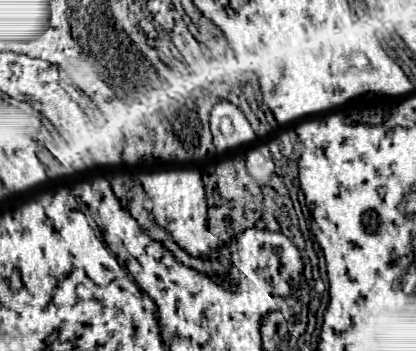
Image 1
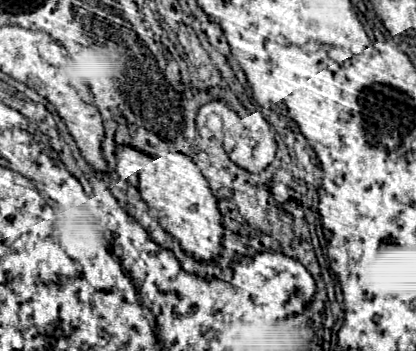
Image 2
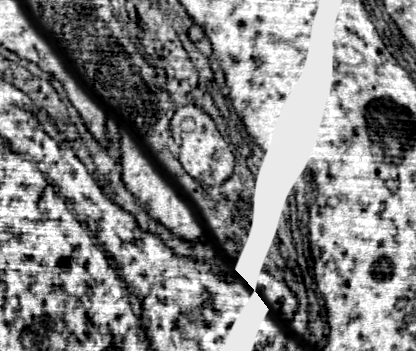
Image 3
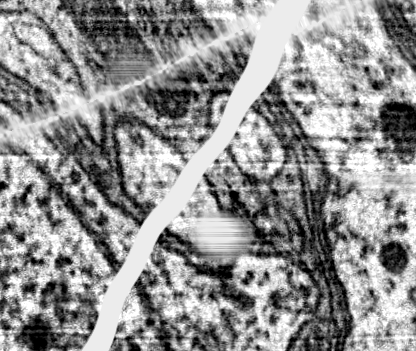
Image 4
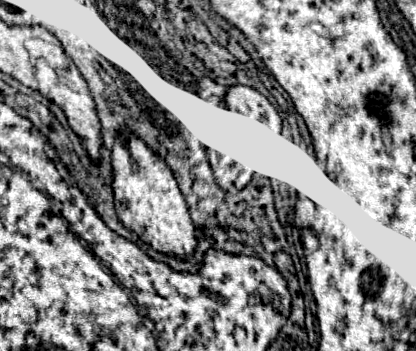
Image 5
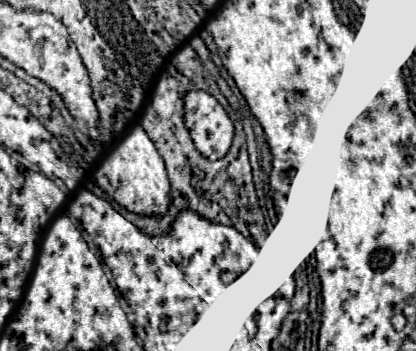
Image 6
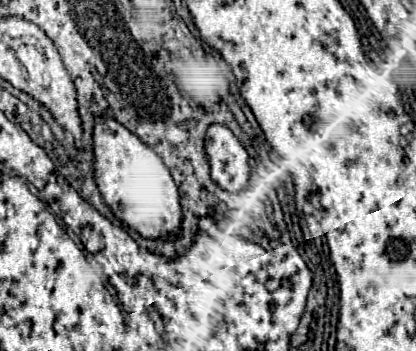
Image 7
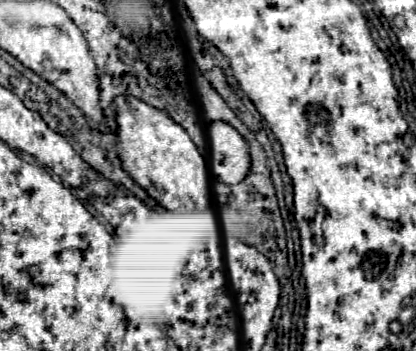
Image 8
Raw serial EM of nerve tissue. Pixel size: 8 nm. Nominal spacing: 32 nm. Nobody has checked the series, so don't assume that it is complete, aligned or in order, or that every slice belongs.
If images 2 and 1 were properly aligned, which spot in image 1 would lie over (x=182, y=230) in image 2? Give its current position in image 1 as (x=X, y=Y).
(x=176, y=221)

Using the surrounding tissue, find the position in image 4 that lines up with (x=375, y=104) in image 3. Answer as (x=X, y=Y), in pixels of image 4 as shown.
(x=388, y=104)

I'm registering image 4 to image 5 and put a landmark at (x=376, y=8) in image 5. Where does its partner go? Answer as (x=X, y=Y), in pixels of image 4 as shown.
(x=382, y=20)

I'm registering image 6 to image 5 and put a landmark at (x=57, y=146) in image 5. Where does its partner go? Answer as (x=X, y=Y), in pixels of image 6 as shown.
(x=55, y=133)

